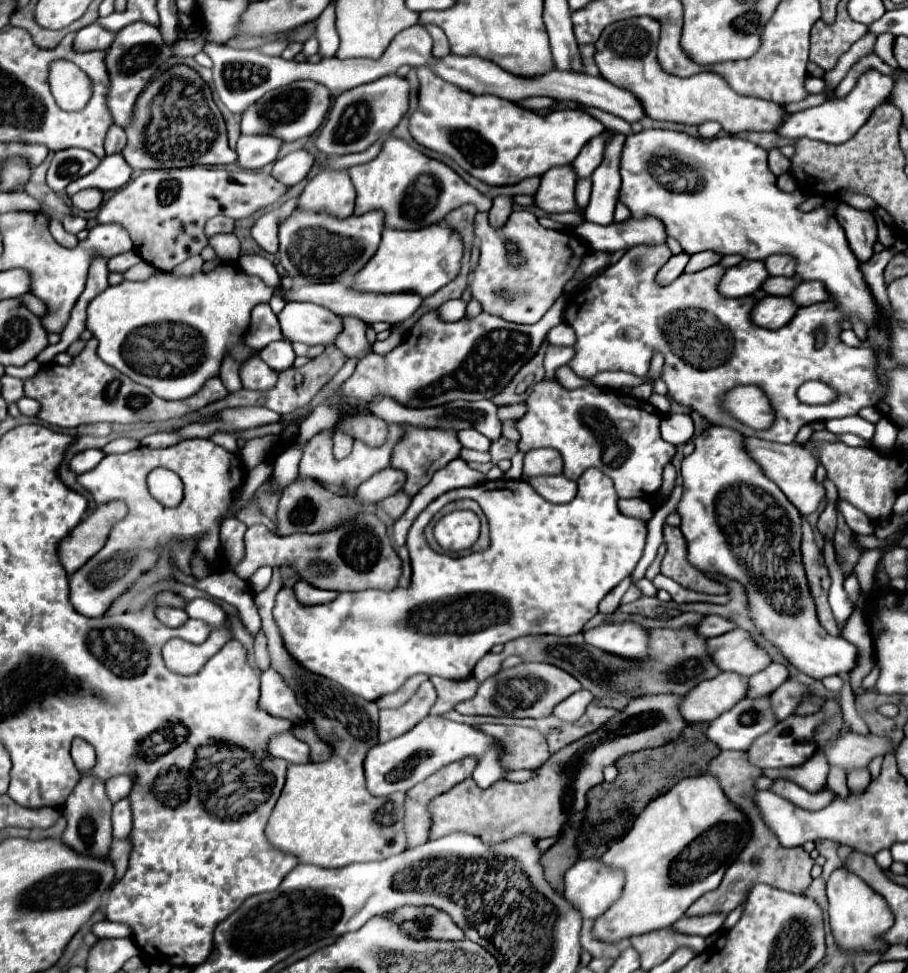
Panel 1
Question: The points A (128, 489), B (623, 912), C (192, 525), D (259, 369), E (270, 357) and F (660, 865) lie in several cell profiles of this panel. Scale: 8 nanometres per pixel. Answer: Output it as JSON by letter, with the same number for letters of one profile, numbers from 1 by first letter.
{"A":1,"B":2,"C":1,"D":3,"E":4,"F":2}

